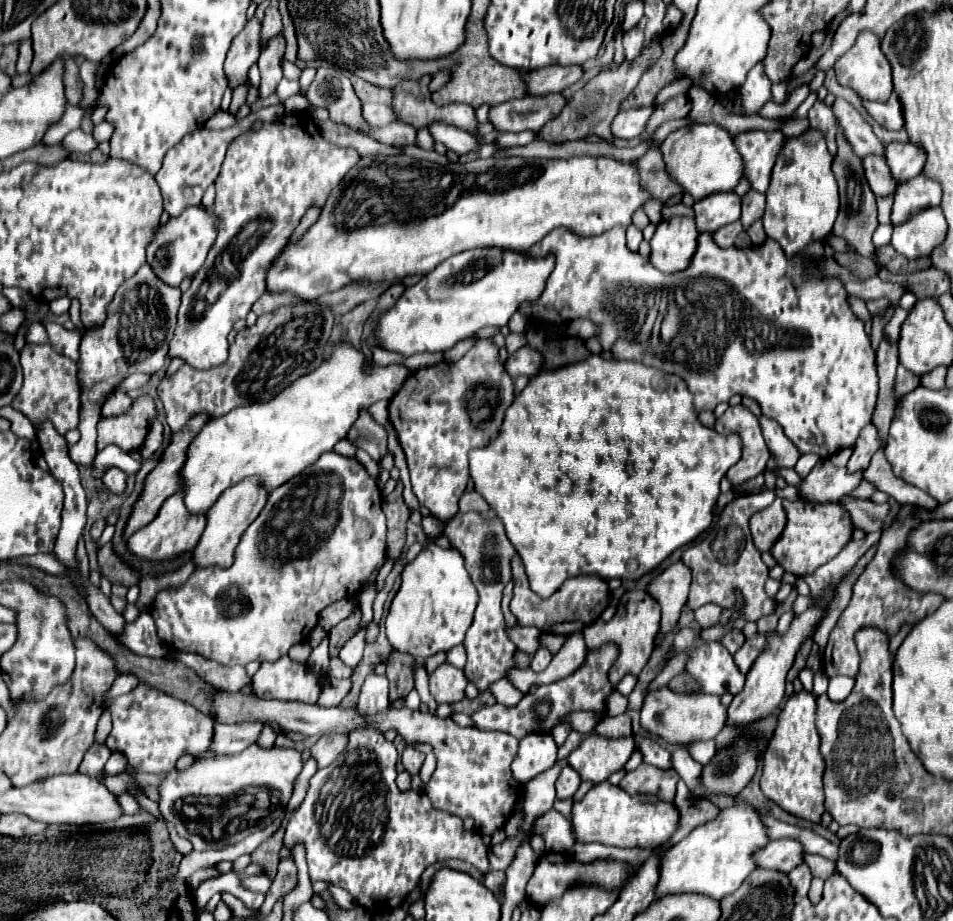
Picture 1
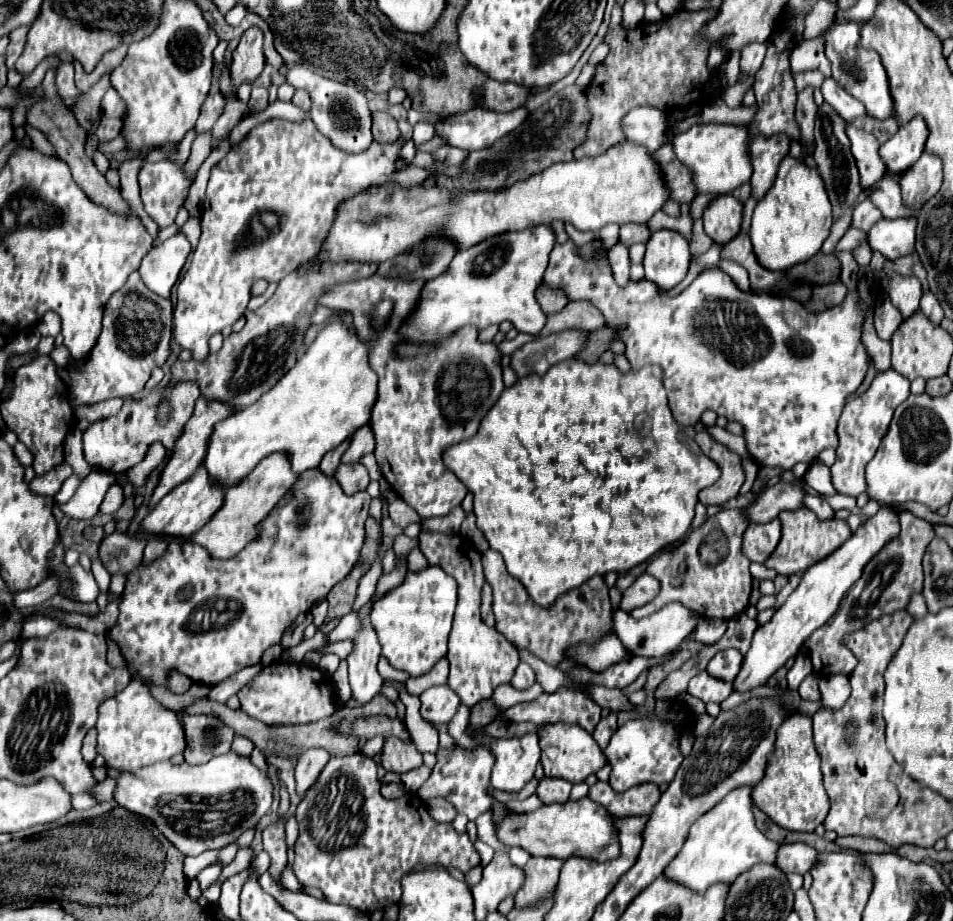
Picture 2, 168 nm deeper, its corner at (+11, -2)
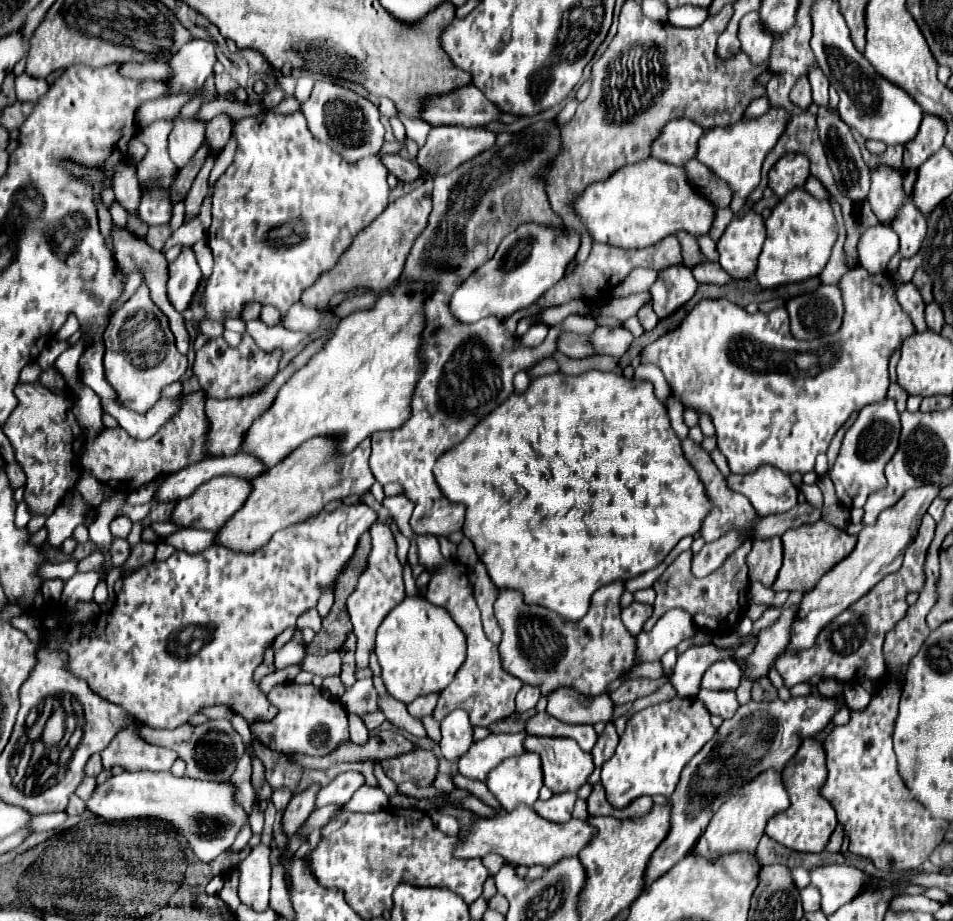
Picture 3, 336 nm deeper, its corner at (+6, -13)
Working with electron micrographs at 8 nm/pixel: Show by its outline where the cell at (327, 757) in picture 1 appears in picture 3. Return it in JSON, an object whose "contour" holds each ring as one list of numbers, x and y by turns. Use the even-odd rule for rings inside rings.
{"contour":[[312,785,306,791,302,791,302,793,298,793,298,795,294,795,290,799,290,803,288,803,286,811,284,811,284,817,282,817,284,835,292,837,298,831,298,827,308,819,308,815,314,809,314,799,316,799,318,789,320,789,318,785]]}

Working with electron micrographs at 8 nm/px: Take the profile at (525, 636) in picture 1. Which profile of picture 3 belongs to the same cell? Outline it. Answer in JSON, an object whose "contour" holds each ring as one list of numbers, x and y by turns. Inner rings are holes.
{"contour":[[558,689,554,693,548,695,548,713,556,719,560,719,562,723,570,723,570,725,596,725,596,723,608,723,612,717,612,701,608,695,602,697,582,697,578,691,574,689]]}

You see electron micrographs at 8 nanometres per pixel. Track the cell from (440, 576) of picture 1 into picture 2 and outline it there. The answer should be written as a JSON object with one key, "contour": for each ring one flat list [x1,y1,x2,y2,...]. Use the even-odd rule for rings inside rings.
{"contour":[[427,566,419,572,407,572,403,584,381,596,369,614,381,644,381,654,393,668,405,670,411,676,425,674,439,658,447,654,455,606,457,584,441,566]]}

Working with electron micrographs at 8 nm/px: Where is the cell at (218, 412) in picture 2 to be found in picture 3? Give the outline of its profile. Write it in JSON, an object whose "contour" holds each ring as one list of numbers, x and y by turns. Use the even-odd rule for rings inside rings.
{"contour":[[274,377,262,391,254,393,254,395,246,395,246,397,238,397,238,399,206,399,206,415,210,419,210,455,212,457,226,457,226,455,236,455,246,431,250,429,250,425,272,405,278,389,284,385,286,377]]}

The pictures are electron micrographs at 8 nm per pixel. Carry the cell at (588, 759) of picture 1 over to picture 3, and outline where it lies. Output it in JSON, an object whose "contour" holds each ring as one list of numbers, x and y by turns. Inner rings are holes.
{"contour":[[526,735,524,749,528,753,538,753,542,759,542,773,544,773,544,785,552,793,564,793,564,791,576,791,580,785,586,783,590,773,594,771,592,755,584,753,578,745,572,743,572,739,550,739,550,737,534,737]]}

